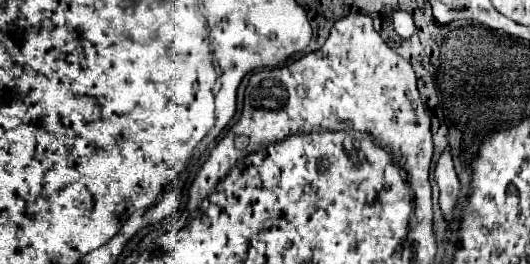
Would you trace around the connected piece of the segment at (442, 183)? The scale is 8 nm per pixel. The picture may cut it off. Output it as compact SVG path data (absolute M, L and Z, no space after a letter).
M443 152L443 156L439 158L437 168L435 168L435 180L437 180L437 186L441 190L441 196L439 196L441 212L443 212L445 220L451 224L453 222L453 208L457 206L461 184L459 184L459 178L455 174L453 160L451 160L449 152Z

